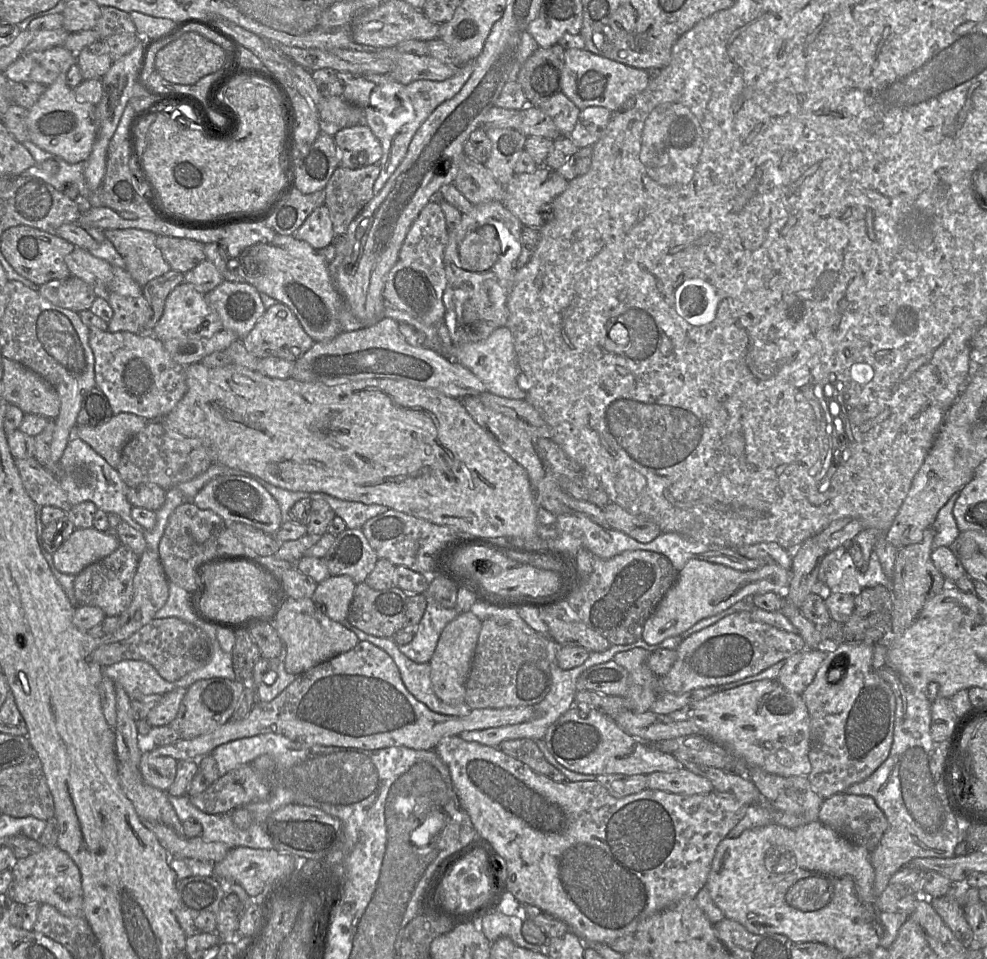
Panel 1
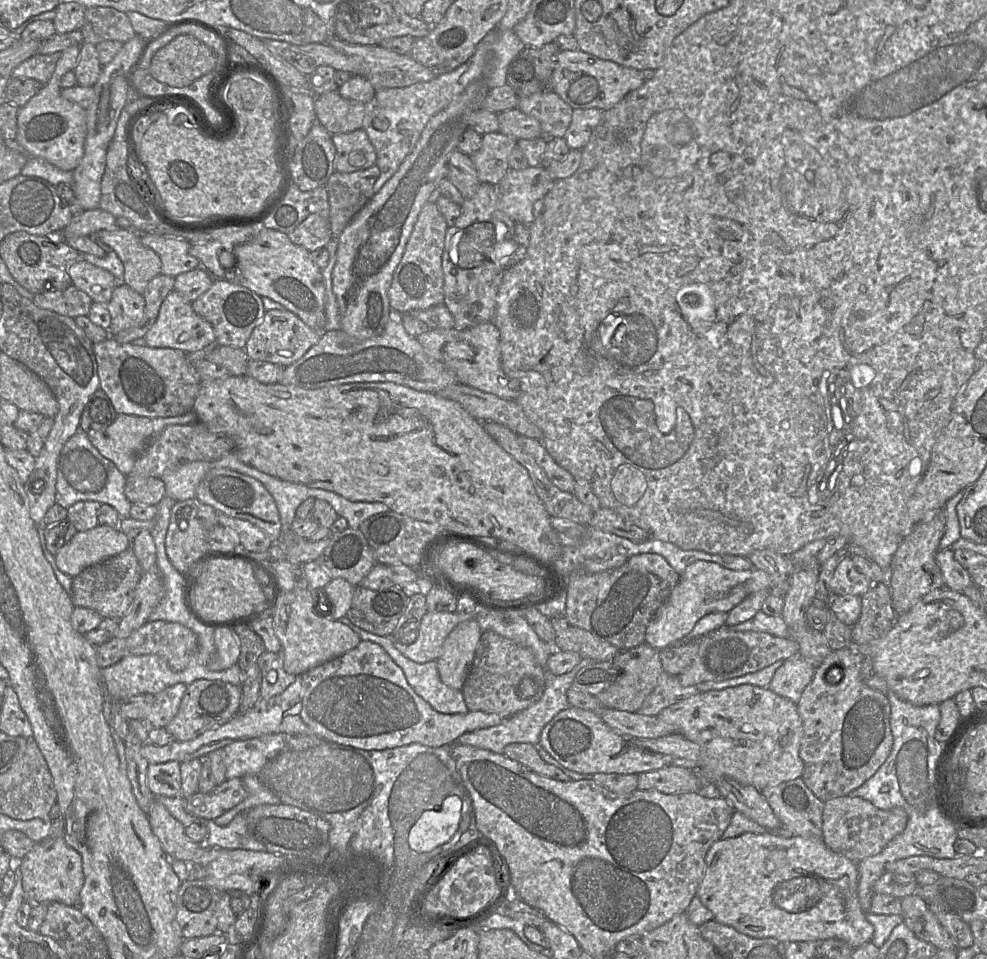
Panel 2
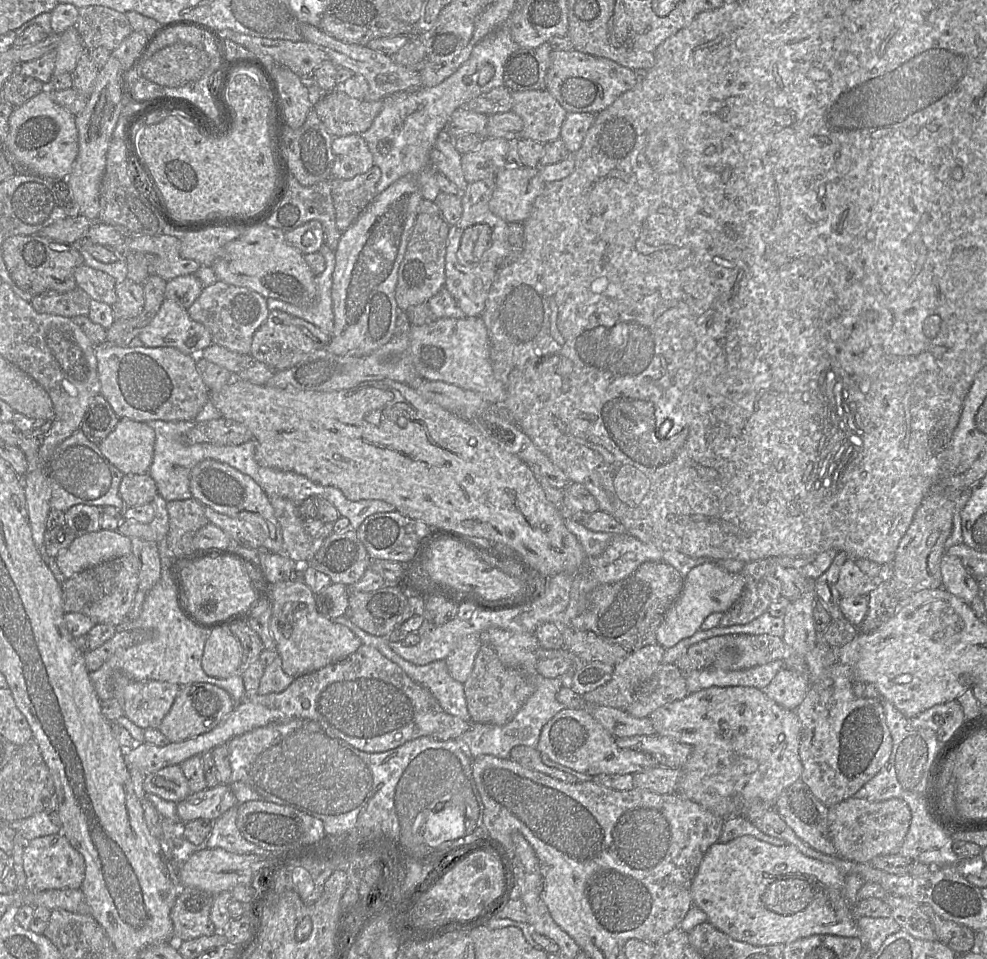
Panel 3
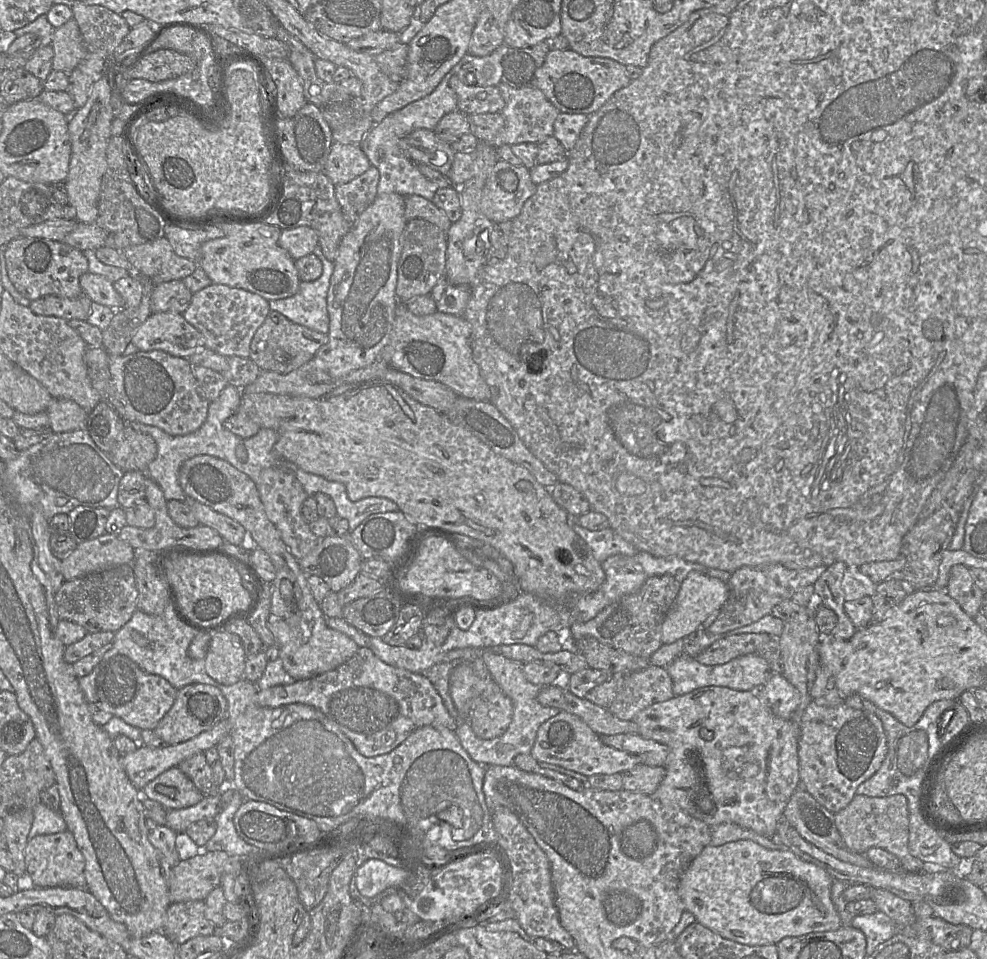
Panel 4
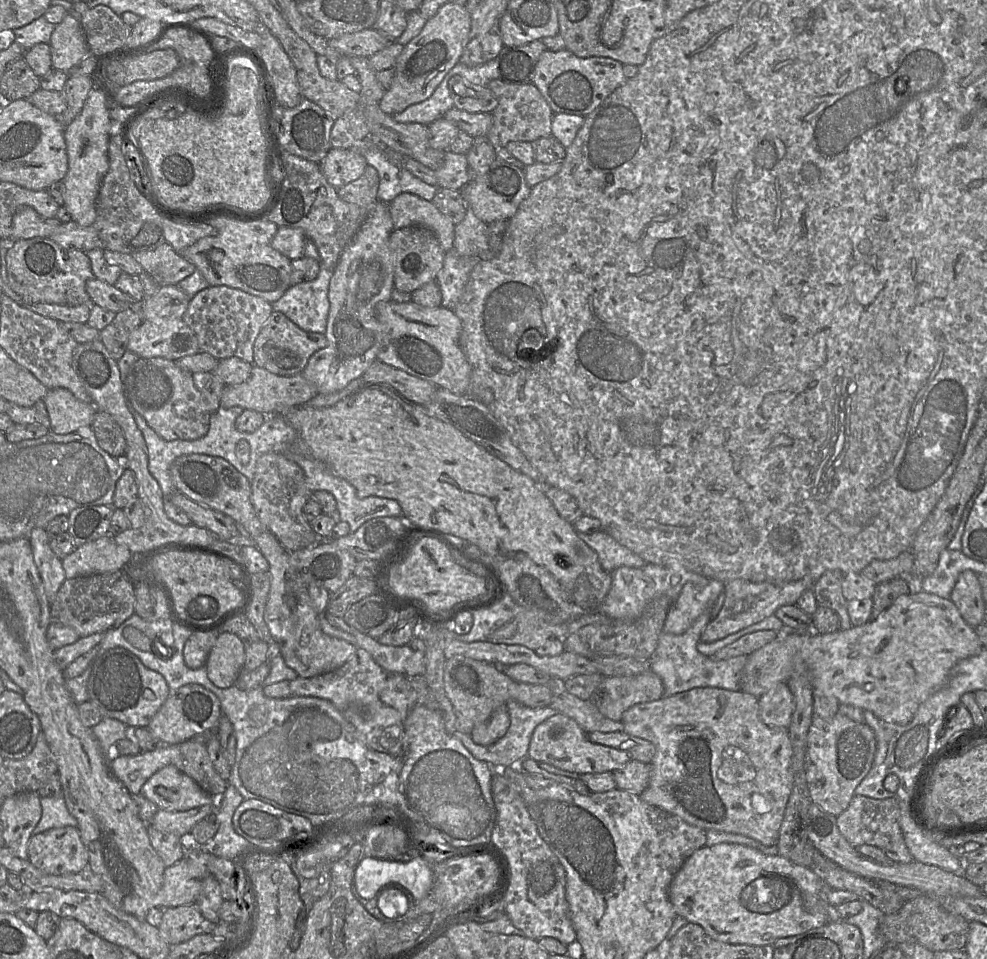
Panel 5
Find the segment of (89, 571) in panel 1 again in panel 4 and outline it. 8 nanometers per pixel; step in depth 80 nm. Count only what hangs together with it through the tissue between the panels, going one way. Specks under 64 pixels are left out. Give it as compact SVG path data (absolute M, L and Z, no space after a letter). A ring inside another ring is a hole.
M123 564L83 577L66 580L55 593L60 620L83 626L88 633L110 631L116 633L137 610L138 589L133 566Z

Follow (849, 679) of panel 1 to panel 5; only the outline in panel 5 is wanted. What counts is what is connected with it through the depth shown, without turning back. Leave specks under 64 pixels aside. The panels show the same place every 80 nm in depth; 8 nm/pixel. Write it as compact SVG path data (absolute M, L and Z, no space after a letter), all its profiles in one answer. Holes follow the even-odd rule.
M839 714L832 718L813 715L807 734L805 759L806 780L811 800L823 811L839 816L849 806L858 784L870 771L877 742L875 733L866 723L860 723Z

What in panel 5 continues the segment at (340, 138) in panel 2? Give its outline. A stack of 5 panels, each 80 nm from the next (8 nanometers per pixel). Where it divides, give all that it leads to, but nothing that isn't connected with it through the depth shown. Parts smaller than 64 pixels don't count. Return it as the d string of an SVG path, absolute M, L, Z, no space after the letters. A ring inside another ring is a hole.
M331 148L319 166L327 182L338 189L360 178L367 162L354 149Z

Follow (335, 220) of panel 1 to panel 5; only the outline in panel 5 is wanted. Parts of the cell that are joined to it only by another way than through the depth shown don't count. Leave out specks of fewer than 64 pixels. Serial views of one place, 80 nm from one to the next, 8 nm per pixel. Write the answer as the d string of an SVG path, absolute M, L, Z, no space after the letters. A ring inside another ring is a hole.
M367 165L360 178L338 188L337 194L341 200L347 203L371 209L378 202L379 182L380 178L377 170Z

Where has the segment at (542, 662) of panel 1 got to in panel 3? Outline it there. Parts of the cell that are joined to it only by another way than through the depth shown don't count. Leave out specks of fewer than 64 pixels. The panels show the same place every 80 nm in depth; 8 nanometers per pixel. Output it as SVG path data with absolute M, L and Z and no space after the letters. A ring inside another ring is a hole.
M482 644L479 649L473 669L463 687L470 721L499 726L509 723L535 690L530 680L518 670L505 666L495 650L486 644Z

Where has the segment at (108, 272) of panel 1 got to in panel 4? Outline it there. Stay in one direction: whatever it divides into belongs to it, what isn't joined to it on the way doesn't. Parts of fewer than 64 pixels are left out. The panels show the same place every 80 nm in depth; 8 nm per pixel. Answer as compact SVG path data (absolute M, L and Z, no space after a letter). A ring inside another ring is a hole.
M88 271L81 275L79 282L82 292L92 302L108 306L114 310L124 308L123 298L115 290L113 282L105 276Z

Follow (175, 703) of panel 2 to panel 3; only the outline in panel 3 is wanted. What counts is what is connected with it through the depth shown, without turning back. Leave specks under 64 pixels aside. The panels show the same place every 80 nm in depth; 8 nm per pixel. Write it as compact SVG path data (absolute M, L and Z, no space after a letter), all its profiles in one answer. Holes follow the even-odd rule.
M124 674L113 675L113 687L115 689L115 698L113 699L118 699L122 703L124 716L144 730L159 727L182 688L178 684L155 680L133 681Z

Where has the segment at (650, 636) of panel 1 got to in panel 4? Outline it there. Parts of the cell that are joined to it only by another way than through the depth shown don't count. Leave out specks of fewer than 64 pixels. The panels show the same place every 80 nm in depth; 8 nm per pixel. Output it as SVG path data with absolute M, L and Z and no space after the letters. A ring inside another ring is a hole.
M698 571L689 572L681 582L677 597L663 621L661 628L662 644L671 644L695 633L711 613L722 608L728 596L727 583Z

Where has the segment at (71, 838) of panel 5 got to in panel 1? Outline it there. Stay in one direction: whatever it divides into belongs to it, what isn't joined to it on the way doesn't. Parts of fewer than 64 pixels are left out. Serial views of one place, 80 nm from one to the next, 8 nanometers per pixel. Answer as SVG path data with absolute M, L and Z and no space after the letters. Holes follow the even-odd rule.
M58 846L43 847L42 850L36 854L18 859L10 870L13 874L13 880L9 890L2 897L10 897L15 903L24 906L29 904L48 904L68 917L83 916L83 891L80 870L71 857L59 849Z

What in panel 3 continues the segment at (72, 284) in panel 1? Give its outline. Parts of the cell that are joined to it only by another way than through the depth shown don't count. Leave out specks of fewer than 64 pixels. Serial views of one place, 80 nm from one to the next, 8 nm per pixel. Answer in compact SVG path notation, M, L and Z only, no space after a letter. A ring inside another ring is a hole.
M76 287L66 293L47 292L34 296L30 304L38 313L73 318L88 316L91 300L85 291Z

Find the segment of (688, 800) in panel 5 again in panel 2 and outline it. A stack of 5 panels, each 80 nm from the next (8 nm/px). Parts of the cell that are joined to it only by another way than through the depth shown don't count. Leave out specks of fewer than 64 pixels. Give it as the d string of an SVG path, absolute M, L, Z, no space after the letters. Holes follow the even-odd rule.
M744 684L723 690L700 692L663 709L657 717L672 728L673 734L681 734L700 746L701 758L696 773L702 781L701 793L716 794L713 785L723 777L753 786L761 792L765 788L795 780L803 775L804 762L799 754L803 724L797 704L769 688Z

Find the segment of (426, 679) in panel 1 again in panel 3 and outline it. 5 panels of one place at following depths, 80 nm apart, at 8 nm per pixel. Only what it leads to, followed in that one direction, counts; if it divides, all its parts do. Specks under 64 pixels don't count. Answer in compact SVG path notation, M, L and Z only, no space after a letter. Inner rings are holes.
M345 615L333 618L331 620L334 623L342 624L348 627L361 640L362 644L377 649L386 658L388 658L390 661L394 662L397 666L399 666L412 681L428 689L447 714L458 717L464 721L470 721L470 714L467 709L463 684L454 680L451 677L445 660L434 661L423 666L414 665L404 660L397 653L395 653L390 648L388 644L389 641L386 637L374 636L363 631L362 629L354 625Z

